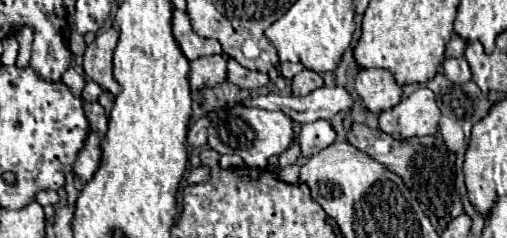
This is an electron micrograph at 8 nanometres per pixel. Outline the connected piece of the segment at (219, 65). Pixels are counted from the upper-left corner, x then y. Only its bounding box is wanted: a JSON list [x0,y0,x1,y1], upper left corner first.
[191,54,227,88]

